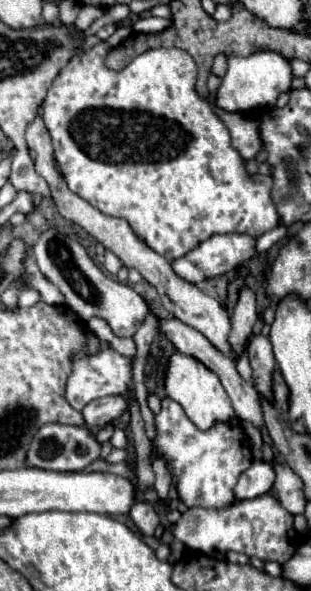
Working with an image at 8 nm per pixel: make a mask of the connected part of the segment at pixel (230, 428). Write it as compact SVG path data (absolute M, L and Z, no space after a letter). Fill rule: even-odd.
M169 398L161 400L161 412L155 414L155 438L151 440L151 460L155 456L163 458L167 462L167 470L171 472L171 480L173 486L179 492L179 498L189 506L189 508L227 508L235 502L235 494L233 488L237 484L237 478L241 472L245 472L249 468L249 464L253 462L253 452L251 452L251 444L249 438L245 434L245 430L241 428L241 420L233 418L229 422L221 422L215 424L209 430L199 430L183 412L183 408Z

